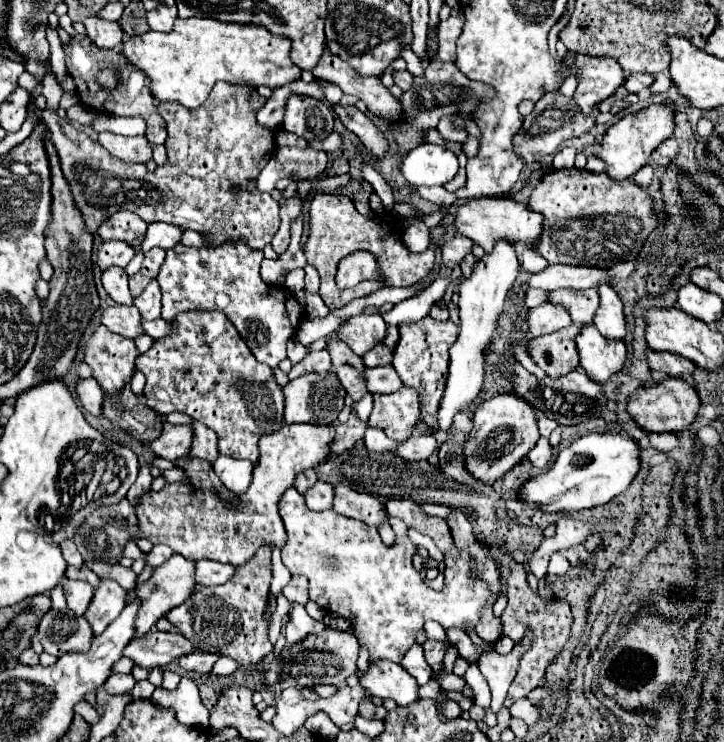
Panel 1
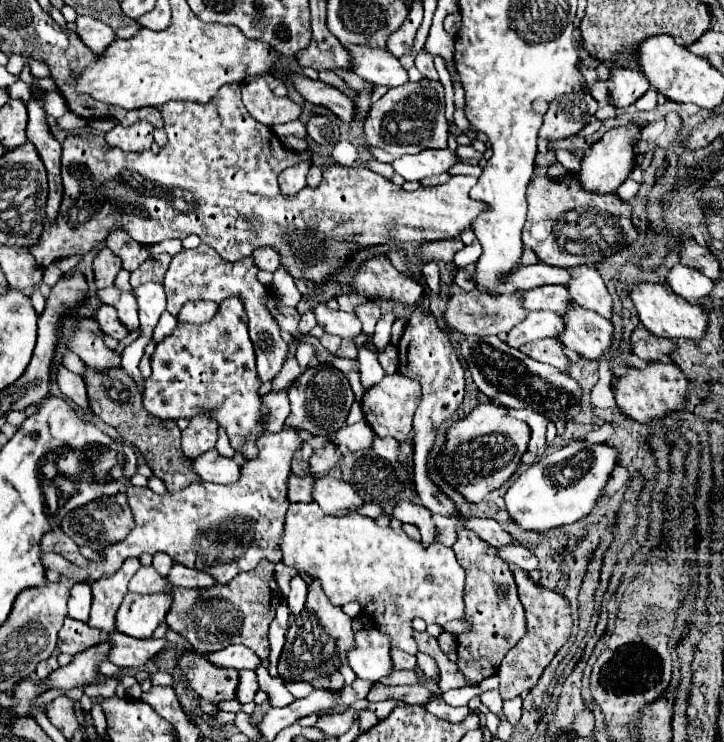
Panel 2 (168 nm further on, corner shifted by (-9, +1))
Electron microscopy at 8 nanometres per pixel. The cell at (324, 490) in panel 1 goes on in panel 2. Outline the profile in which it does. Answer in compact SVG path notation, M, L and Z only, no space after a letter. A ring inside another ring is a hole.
M289 474L289 482L287 482L289 502L311 502L313 500L311 488L313 488L313 476Z

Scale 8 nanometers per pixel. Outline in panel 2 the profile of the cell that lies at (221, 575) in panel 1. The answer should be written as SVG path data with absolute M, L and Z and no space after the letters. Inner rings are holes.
M173 564L165 578L173 588L207 588L215 584L207 572L193 570L181 564Z

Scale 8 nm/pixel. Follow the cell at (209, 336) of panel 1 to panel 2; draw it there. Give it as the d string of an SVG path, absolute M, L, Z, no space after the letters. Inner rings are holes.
M227 298L225 302L219 304L219 310L211 322L177 324L177 328L157 344L151 356L151 376L145 380L143 406L147 408L149 414L161 420L193 418L201 410L207 410L217 420L217 424L227 430L233 448L237 448L245 458L255 458L257 456L255 440L263 434L263 424L259 420L263 418L265 408L257 394L261 382L255 372L255 352L249 340L245 318L247 314L241 306L241 300Z

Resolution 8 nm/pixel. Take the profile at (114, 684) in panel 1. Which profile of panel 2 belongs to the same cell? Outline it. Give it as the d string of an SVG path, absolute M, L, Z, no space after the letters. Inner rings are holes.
M107 678L105 682L93 682L93 686L85 686L85 694L89 698L99 698L99 696L115 696L115 686L117 686L117 680L115 678Z

